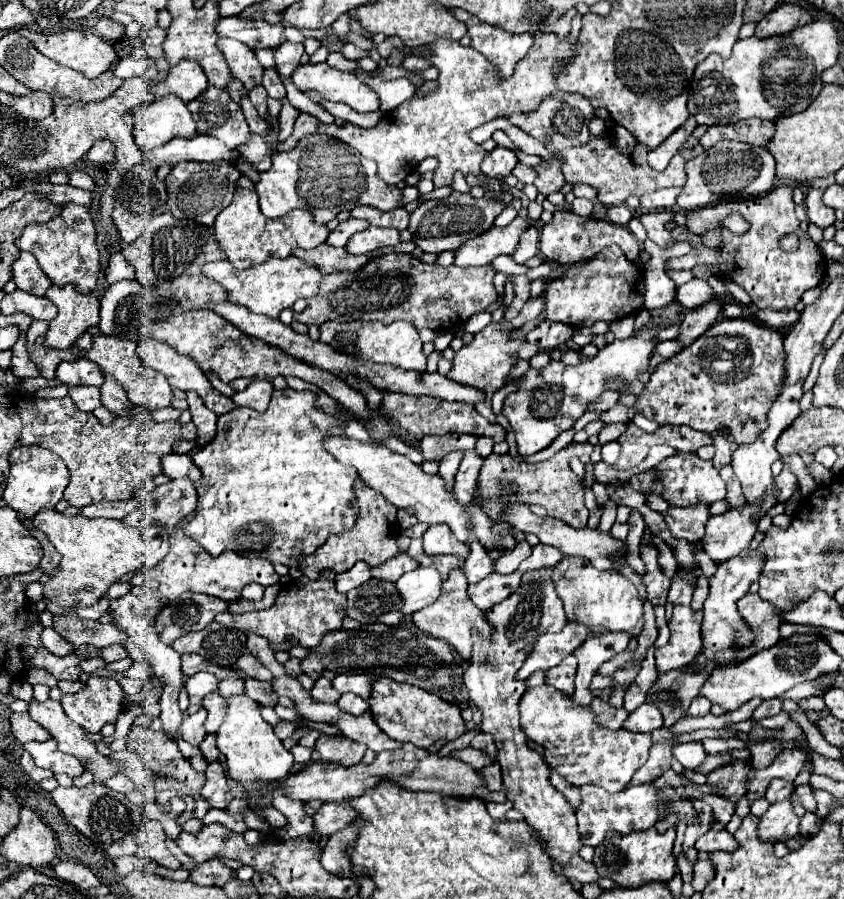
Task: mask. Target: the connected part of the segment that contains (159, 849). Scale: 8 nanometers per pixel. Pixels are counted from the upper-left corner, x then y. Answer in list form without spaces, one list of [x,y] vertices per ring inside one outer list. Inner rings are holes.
[[[148,820],[140,828],[136,844],[138,844],[138,858],[154,860],[158,864],[172,870],[181,867],[181,863],[166,848],[166,834],[164,834],[160,822]]]

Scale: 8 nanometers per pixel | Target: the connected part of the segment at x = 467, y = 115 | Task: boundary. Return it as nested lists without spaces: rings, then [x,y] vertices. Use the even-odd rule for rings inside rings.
[[[538,32],[534,34],[534,46],[528,50],[524,60],[516,64],[512,78],[500,80],[496,76],[496,68],[484,56],[480,56],[480,52],[460,46],[456,40],[440,38],[434,40],[430,48],[430,62],[440,72],[434,92],[428,92],[420,98],[414,96],[398,108],[384,112],[380,122],[372,128],[346,124],[342,128],[330,130],[334,138],[350,144],[362,156],[376,160],[378,176],[388,184],[398,184],[405,180],[410,173],[406,168],[412,171],[411,164],[418,164],[428,156],[440,160],[440,166],[434,172],[436,188],[452,184],[456,170],[462,174],[474,172],[482,176],[480,162],[484,160],[484,148],[470,140],[470,130],[488,120],[510,116],[514,112],[532,112],[542,102],[542,96],[556,90],[556,74],[574,54],[574,48],[568,44],[568,40],[560,42],[552,34]],[[418,124],[424,124],[426,130],[422,130]]]

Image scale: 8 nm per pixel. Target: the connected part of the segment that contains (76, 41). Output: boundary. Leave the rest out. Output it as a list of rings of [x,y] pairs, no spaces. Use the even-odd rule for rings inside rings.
[[[20,30],[20,34],[24,38],[28,38],[44,56],[52,58],[54,62],[62,64],[62,66],[68,66],[72,70],[78,70],[82,72],[84,76],[88,78],[96,78],[98,74],[106,72],[110,68],[110,64],[114,62],[116,58],[116,52],[114,48],[104,42],[100,36],[92,34],[92,32],[84,32],[84,30],[66,30],[66,32],[60,32],[60,34],[50,34],[50,36],[44,36],[44,34],[38,34],[38,32],[30,32],[30,30]]]

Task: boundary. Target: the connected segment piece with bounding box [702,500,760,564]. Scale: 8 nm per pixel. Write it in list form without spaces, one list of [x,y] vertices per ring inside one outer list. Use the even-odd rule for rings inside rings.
[[[760,500],[756,504],[746,504],[740,510],[728,510],[708,520],[702,544],[712,562],[720,564],[724,560],[730,560],[750,546],[756,534],[756,524],[750,518],[758,510]]]

